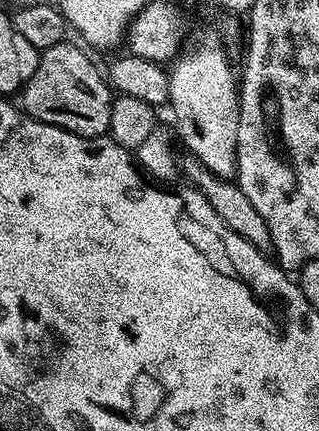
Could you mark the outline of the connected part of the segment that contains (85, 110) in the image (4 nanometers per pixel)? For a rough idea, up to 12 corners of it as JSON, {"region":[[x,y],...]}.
{"region":[[77,42],[20,92],[29,118],[83,139],[110,129],[112,88]]}

